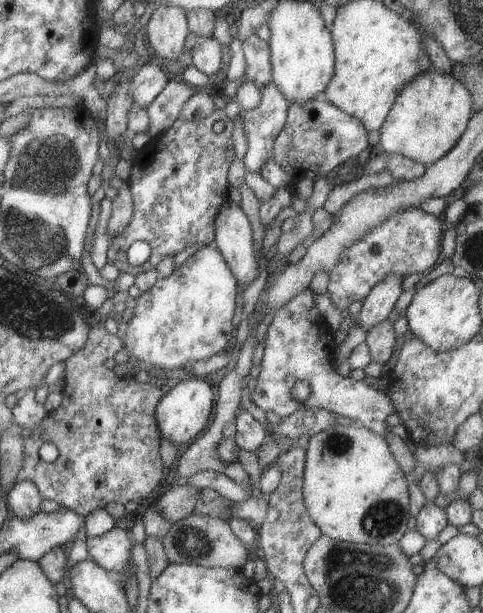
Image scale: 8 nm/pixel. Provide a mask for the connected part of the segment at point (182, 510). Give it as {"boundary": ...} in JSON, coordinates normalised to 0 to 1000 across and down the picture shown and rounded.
{"boundary":[[[393,790],[360,793],[321,819],[323,832],[335,845],[360,853],[377,848],[402,834],[402,819],[410,812],[410,798]]]}

